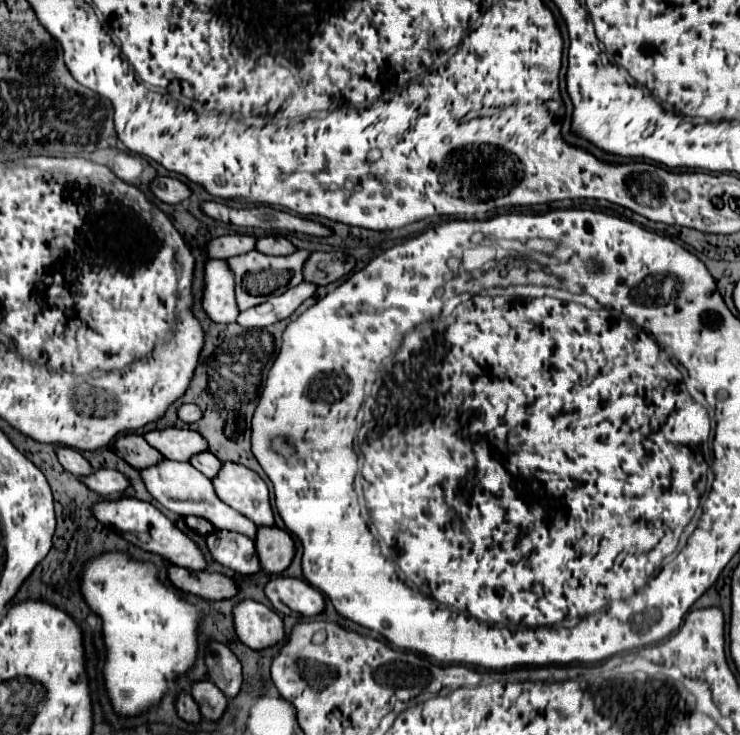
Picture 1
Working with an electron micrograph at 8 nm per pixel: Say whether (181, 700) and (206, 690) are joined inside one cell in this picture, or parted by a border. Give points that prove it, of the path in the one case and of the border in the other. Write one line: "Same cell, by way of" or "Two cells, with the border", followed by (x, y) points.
Two cells, with the border (191, 693), (192, 697), (194, 698), (194, 701), (196, 701), (196, 703), (198, 704), (201, 713), (201, 718)

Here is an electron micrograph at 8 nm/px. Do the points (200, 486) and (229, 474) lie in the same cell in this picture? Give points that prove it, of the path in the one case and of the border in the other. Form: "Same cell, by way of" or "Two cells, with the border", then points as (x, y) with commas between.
Two cells, with the border (212, 480), (212, 485), (218, 499), (250, 519), (250, 521), (253, 521), (257, 526)

